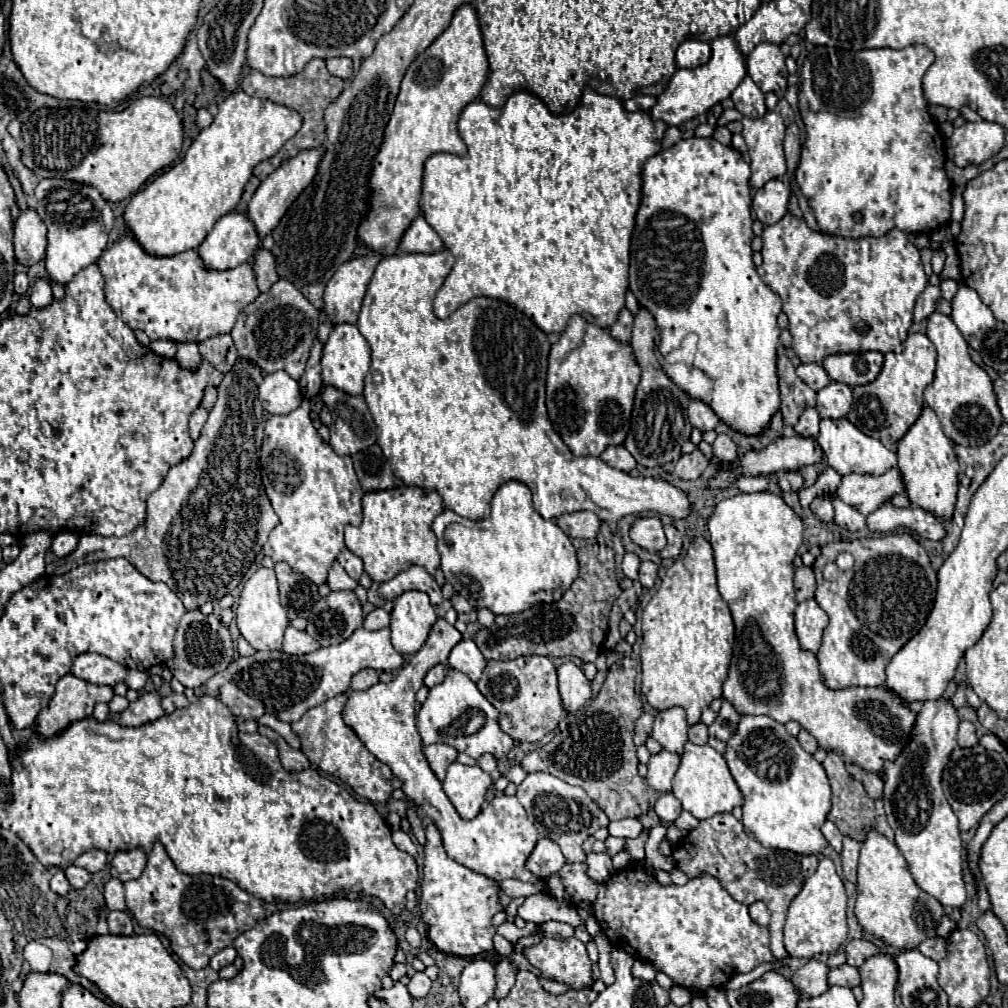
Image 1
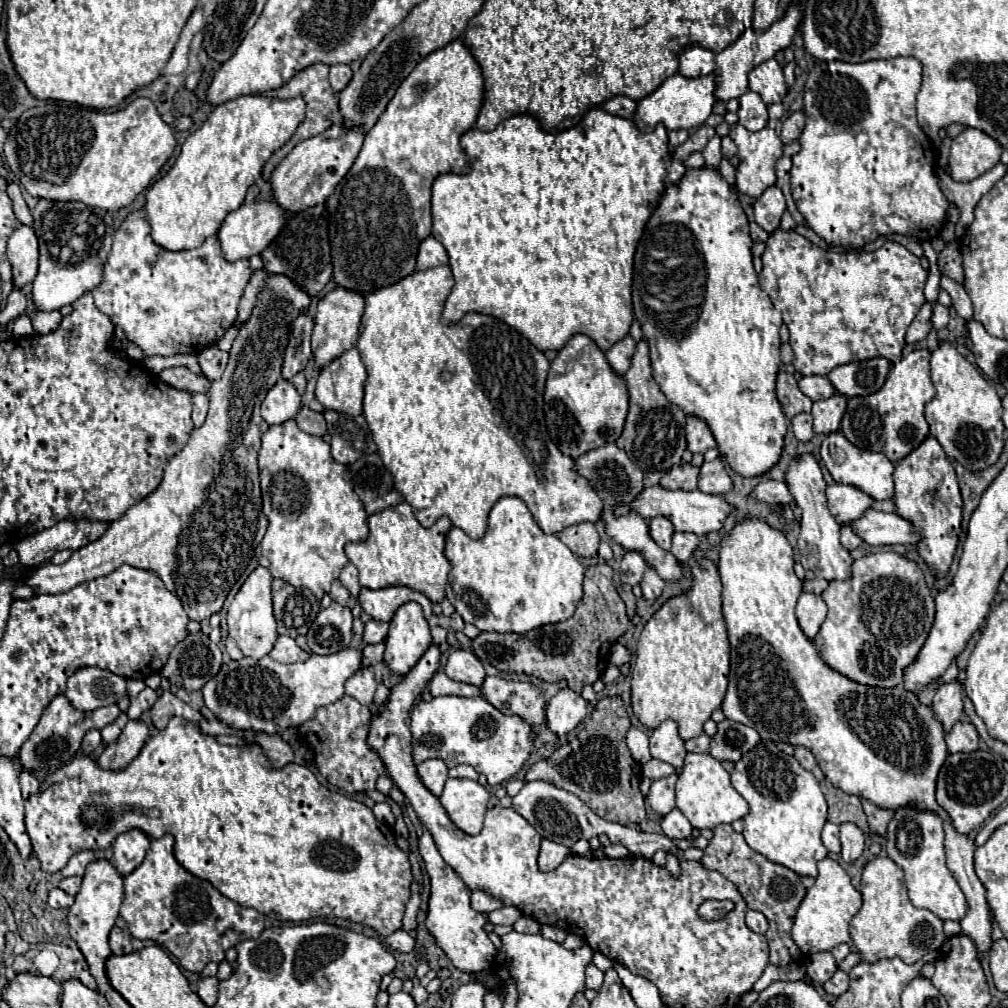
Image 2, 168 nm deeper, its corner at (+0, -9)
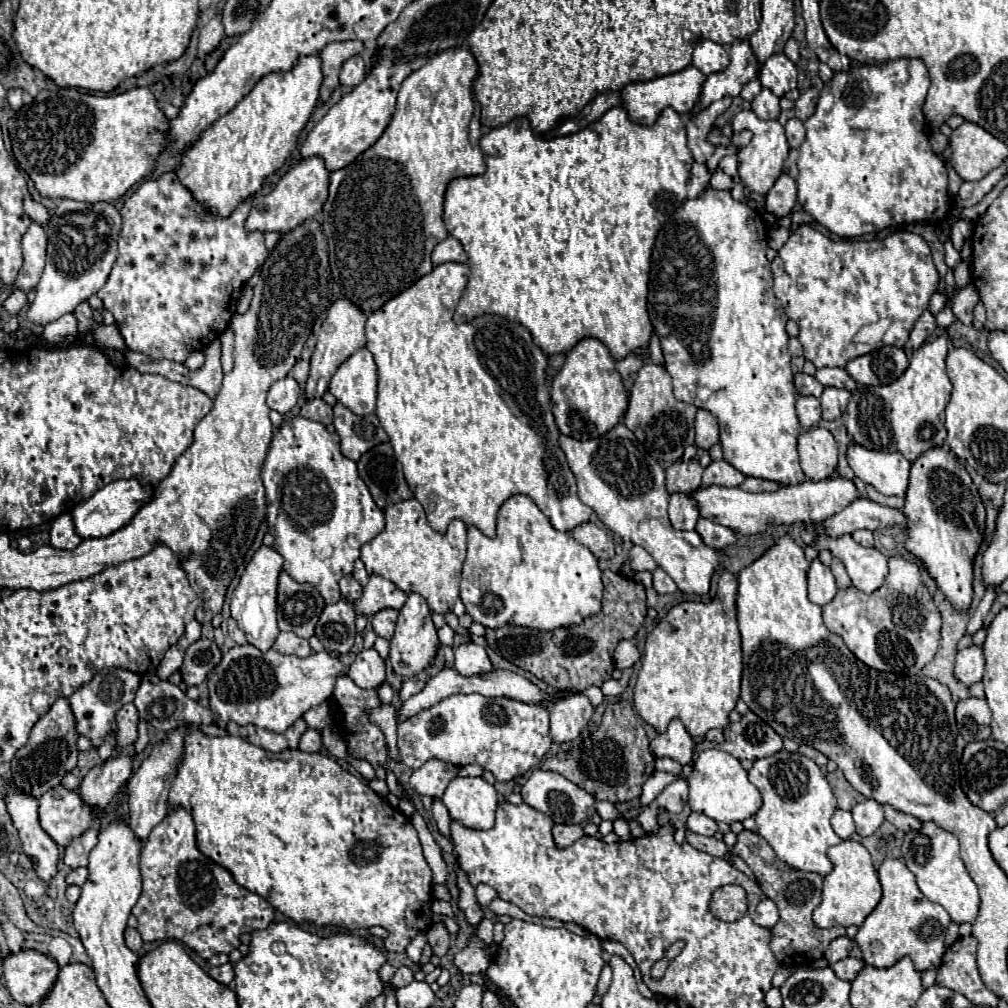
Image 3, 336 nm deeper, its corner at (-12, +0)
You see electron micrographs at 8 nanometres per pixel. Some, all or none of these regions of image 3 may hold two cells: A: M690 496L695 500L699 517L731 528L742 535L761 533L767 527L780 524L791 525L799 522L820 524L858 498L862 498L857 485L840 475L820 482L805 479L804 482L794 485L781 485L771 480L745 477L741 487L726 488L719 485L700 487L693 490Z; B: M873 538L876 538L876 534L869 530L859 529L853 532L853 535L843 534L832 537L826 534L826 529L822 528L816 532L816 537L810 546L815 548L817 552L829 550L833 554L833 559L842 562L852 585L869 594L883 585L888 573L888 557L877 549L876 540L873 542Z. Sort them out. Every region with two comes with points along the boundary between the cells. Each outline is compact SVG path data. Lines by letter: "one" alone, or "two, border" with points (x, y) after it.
A: two, border (739, 487), (754, 492), (774, 491), (781, 487)
B: two, border (852, 535), (852, 538), (862, 545), (875, 546)

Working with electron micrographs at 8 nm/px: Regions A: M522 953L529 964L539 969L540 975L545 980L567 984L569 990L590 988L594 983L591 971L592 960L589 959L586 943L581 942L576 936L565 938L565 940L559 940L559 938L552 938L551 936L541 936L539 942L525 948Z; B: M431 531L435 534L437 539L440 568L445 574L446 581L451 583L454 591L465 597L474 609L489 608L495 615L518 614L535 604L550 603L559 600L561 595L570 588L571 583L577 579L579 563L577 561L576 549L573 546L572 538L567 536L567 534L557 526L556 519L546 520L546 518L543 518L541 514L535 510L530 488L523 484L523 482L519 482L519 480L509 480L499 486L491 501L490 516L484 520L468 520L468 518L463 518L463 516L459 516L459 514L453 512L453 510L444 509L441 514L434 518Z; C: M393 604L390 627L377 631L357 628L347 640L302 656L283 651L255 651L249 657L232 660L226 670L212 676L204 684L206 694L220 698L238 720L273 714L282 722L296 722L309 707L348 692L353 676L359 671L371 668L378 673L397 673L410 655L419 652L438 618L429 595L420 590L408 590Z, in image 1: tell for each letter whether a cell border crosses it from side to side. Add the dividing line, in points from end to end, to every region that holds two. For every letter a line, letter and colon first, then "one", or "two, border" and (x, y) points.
A: one
B: one
C: two, border (390, 627), (389, 635), (392, 645), (398, 651), (408, 656)

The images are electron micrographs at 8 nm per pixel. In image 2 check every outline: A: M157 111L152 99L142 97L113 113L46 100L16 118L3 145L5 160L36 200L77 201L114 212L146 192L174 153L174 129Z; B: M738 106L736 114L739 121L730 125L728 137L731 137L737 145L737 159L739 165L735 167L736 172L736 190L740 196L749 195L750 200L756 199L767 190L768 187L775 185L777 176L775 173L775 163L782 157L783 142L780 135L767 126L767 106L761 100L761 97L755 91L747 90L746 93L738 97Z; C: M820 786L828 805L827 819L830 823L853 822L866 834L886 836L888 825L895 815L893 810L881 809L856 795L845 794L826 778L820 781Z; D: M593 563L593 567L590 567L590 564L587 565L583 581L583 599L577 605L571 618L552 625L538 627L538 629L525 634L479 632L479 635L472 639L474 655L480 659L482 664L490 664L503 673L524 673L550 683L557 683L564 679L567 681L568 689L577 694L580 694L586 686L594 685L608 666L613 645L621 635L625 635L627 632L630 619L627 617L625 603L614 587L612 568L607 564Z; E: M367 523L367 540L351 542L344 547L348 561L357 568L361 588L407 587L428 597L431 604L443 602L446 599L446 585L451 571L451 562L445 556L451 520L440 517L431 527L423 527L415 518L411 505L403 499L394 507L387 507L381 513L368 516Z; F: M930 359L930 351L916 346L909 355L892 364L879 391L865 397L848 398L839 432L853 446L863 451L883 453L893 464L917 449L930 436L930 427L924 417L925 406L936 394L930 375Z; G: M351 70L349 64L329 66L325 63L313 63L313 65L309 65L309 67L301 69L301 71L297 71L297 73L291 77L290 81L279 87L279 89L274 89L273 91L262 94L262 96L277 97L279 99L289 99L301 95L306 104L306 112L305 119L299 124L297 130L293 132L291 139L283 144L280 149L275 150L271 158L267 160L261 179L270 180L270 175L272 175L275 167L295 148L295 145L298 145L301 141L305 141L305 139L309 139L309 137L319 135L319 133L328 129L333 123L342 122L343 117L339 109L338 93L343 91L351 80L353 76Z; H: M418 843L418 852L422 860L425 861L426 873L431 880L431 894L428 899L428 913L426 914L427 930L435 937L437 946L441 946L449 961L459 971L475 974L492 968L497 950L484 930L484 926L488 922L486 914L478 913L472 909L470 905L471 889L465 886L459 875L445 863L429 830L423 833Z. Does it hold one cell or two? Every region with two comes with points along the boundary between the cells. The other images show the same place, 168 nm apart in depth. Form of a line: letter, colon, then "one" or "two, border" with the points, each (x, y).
A: one
B: two, border (738, 122), (752, 131), (766, 126)
C: two, border (862, 800), (861, 806), (870, 833)
D: one
E: one
F: one
G: two, border (330, 66), (327, 80), (330, 88), (337, 94)
H: one

